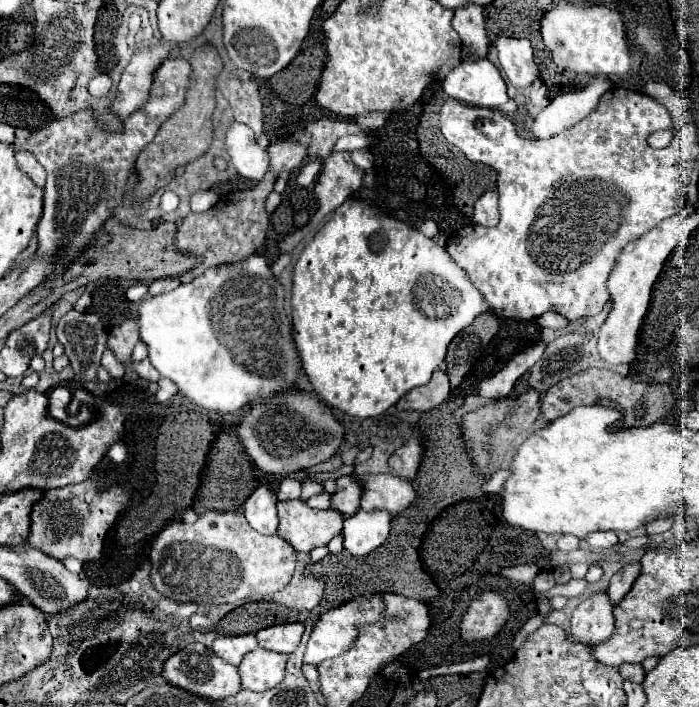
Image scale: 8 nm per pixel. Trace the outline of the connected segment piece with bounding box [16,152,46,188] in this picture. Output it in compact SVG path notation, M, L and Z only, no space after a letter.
M18 152L16 154L16 162L18 162L18 168L28 176L32 176L32 180L42 188L46 184L46 172L44 168L34 160L34 156L30 156L30 152Z

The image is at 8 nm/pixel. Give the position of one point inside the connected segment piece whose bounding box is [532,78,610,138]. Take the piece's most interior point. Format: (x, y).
(562, 112)

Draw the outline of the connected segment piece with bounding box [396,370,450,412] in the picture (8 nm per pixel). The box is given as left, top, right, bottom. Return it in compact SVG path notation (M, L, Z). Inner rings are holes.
M436 370L432 374L432 380L424 386L416 386L410 392L406 392L396 408L398 410L416 410L416 412L428 412L432 408L436 408L438 404L442 404L446 398L450 396L450 382L446 372Z

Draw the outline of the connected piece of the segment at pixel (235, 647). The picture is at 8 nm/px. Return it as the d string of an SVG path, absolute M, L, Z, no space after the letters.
M242 634L242 636L218 636L212 642L212 650L216 656L224 658L226 662L238 666L242 656L258 646L254 634Z

